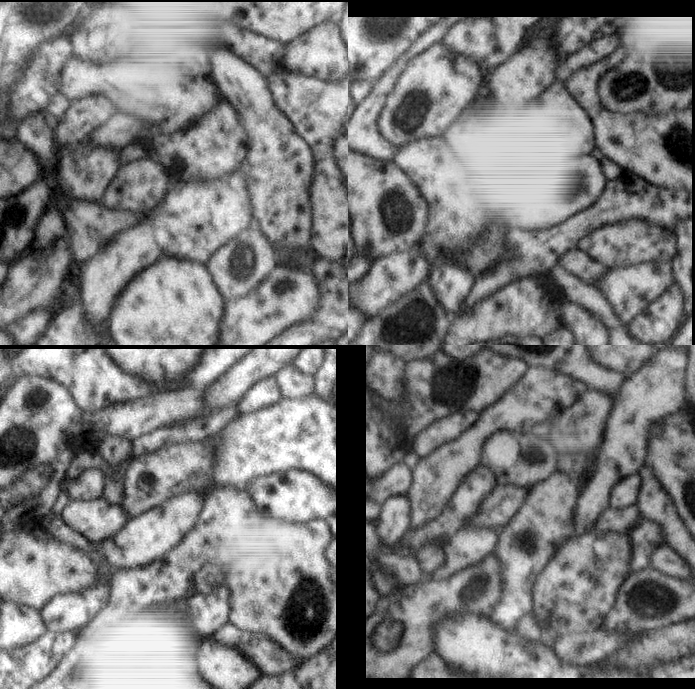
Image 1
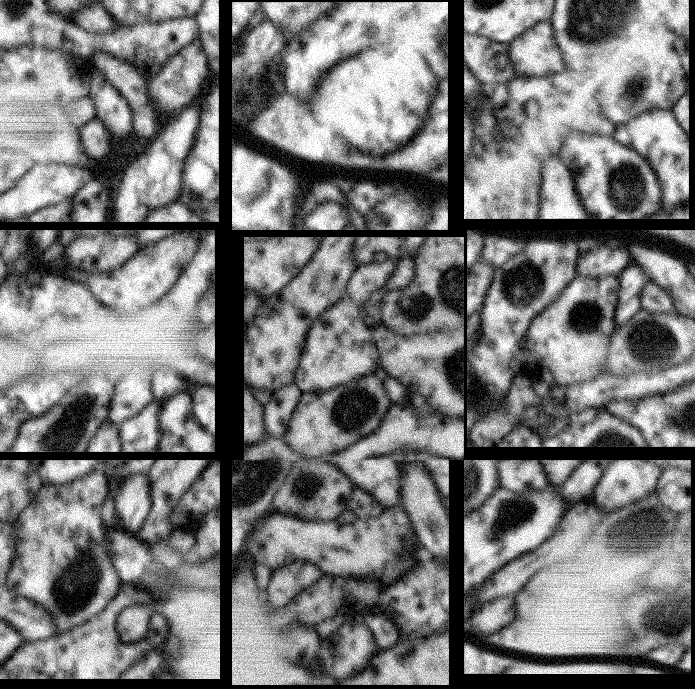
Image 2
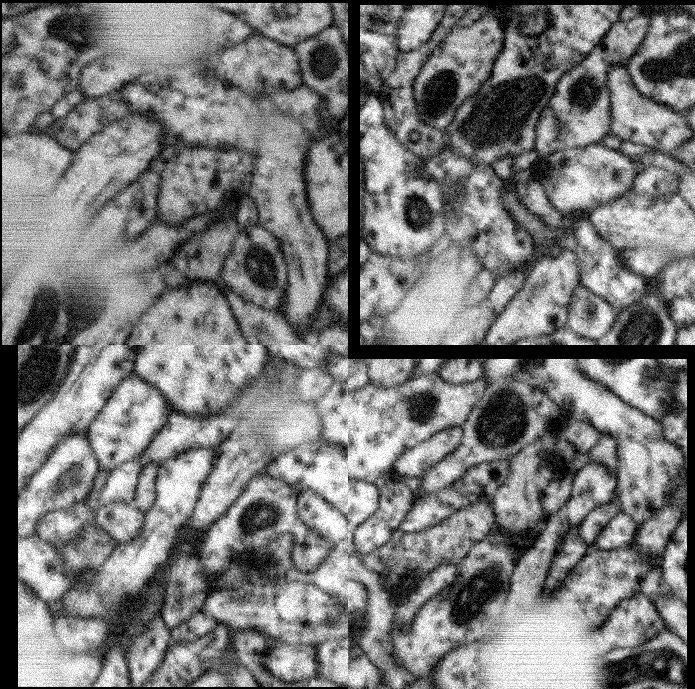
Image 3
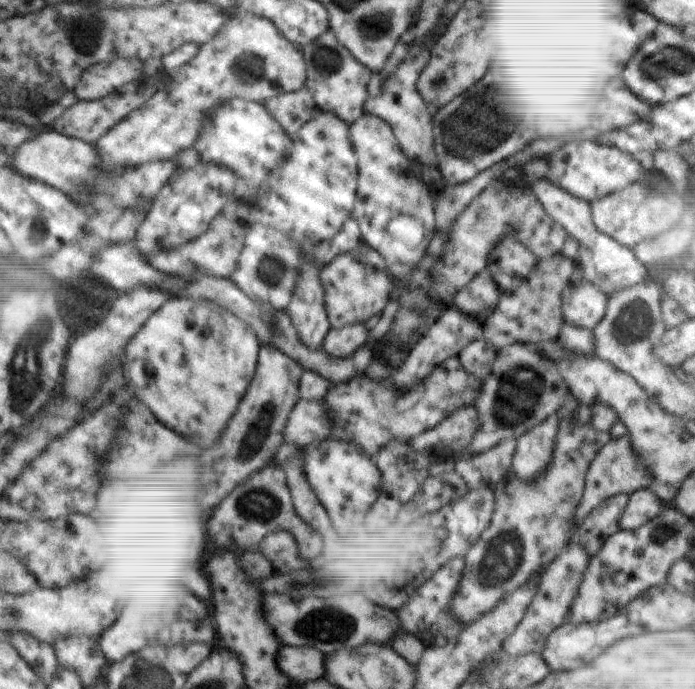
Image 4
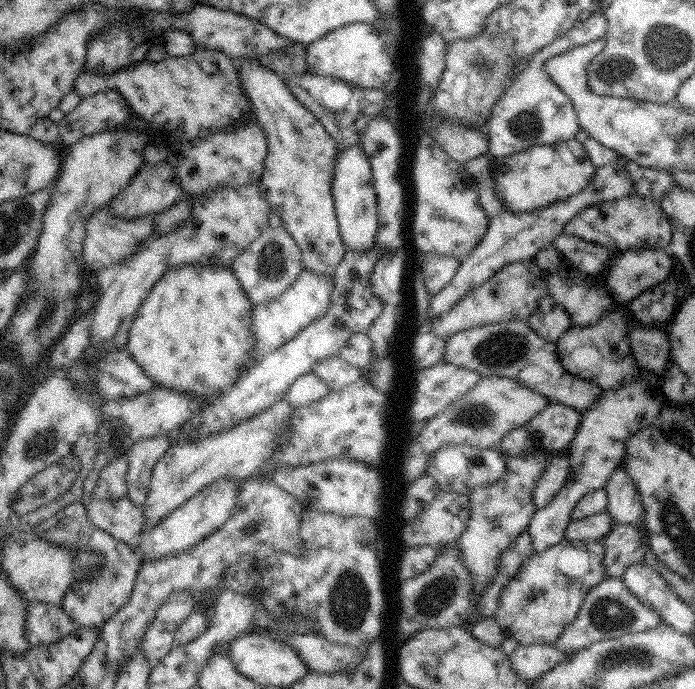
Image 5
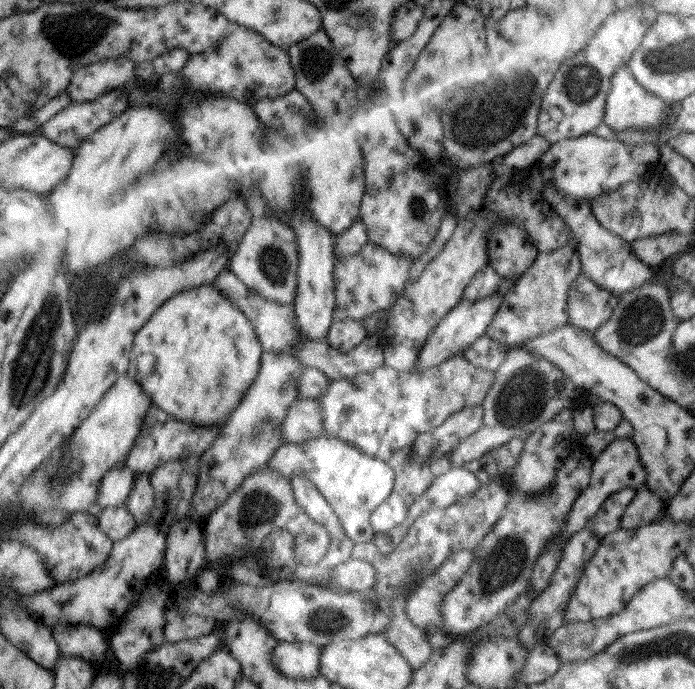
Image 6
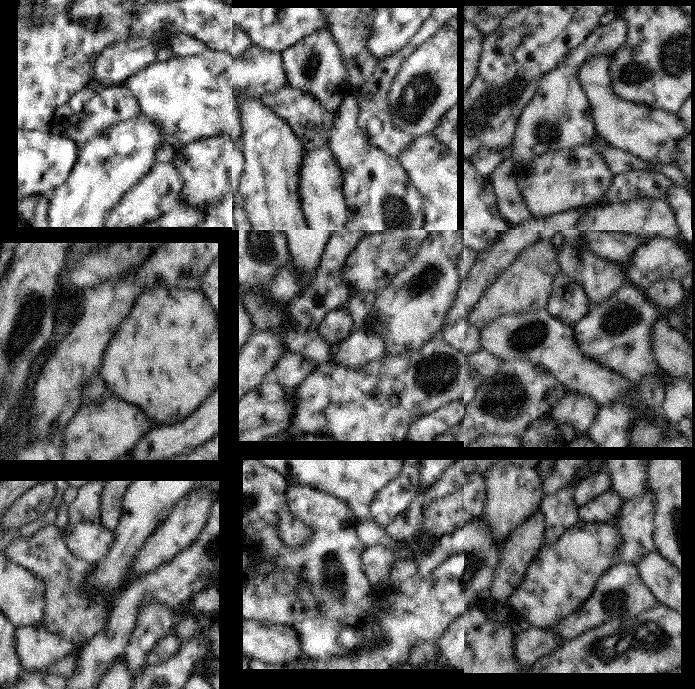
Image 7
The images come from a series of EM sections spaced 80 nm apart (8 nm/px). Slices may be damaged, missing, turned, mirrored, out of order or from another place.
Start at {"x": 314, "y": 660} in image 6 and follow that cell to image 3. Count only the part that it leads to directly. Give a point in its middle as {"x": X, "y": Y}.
{"x": 293, "y": 663}

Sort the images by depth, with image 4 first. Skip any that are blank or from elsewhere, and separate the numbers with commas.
4, 6, 3, 7, 5, 1, 2

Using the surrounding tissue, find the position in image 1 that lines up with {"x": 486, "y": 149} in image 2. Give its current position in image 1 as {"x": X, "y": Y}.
{"x": 267, "y": 143}

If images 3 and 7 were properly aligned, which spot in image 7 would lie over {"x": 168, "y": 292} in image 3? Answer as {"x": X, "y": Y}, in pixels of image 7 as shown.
{"x": 152, "y": 303}

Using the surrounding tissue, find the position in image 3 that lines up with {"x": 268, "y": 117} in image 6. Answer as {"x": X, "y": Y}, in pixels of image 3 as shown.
{"x": 278, "y": 115}

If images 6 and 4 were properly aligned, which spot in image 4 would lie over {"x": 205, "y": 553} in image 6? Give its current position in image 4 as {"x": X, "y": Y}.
{"x": 197, "y": 557}

